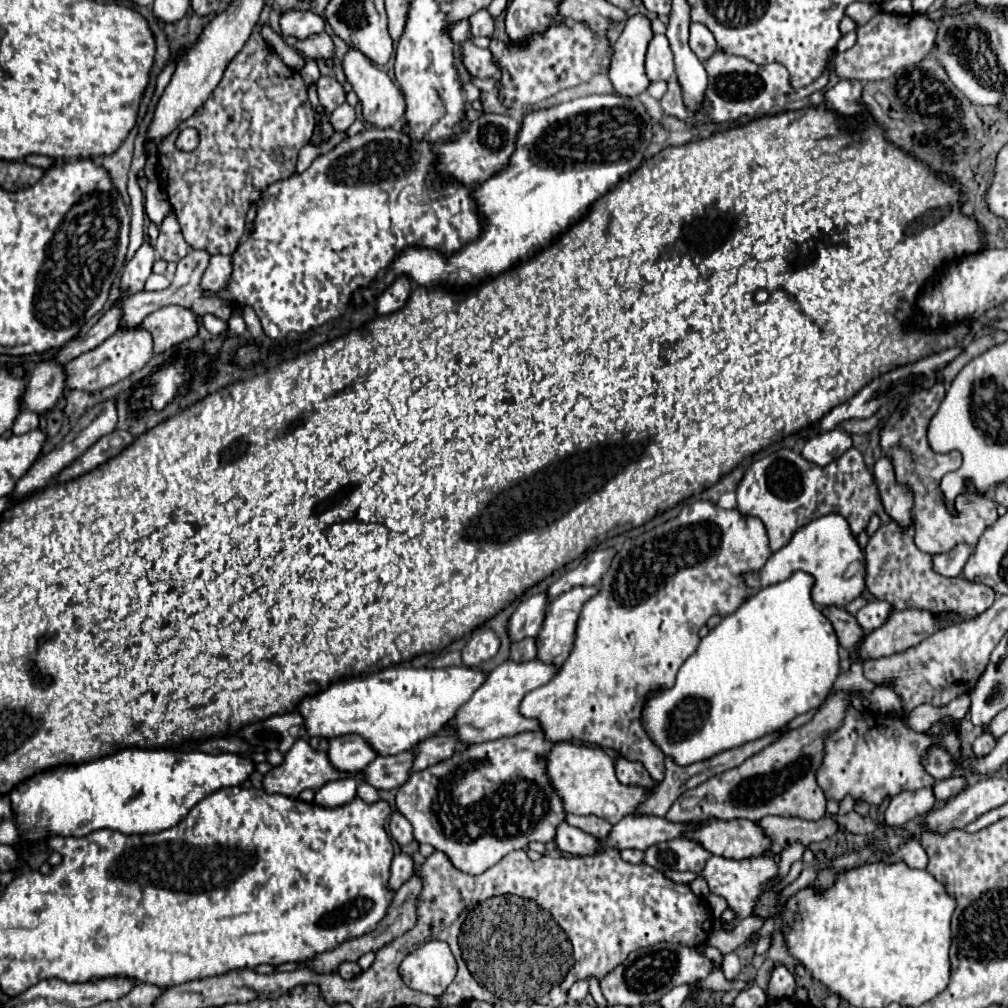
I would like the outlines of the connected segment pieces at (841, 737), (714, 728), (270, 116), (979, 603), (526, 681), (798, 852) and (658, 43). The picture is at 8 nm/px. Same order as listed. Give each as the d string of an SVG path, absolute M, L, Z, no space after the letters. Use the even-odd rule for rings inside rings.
M852 704L846 708L842 726L828 734L824 740L824 760L816 772L818 786L824 790L826 798L842 802L844 796L862 800L870 805L880 806L884 798L892 798L904 790L918 790L934 786L934 778L926 772L924 760L930 748L944 748L952 762L960 758L960 738L954 732L930 734L916 732L900 716L876 716L876 724L870 722Z
M794 572L774 586L756 590L736 612L724 616L722 622L702 638L696 654L682 664L672 688L650 690L646 694L642 726L664 756L672 758L678 766L708 760L724 750L738 748L784 728L790 720L818 708L826 700L840 674L838 640L830 620L810 598L812 584L810 574Z
M254 30L242 52L228 64L224 80L204 106L200 106L194 116L184 120L166 140L162 140L158 148L158 156L164 158L166 164L166 180L162 180L162 186L182 228L184 240L192 248L202 248L210 254L232 254L244 236L244 220L250 204L262 196L264 188L296 172L298 152L310 142L312 130L314 110L306 96L300 72L286 66L262 34ZM186 128L194 128L200 134L200 144L192 152L176 148L176 138Z
M888 522L888 524L882 524L876 534L870 538L868 546L866 546L866 590L878 598L878 600L884 600L892 606L892 610L904 610L904 608L920 608L920 610L926 610L926 612L932 612L934 616L956 616L960 622L964 620L974 620L978 618L982 612L986 612L992 604L994 604L994 590L984 586L984 584L970 584L968 580L962 580L960 576L956 578L944 578L944 576L938 576L934 570L932 570L932 556L930 554L924 554L920 552L914 542L912 542L912 536L914 536L914 528L910 526L908 530L900 530L898 524L894 522Z
M506 660L504 664L488 672L484 684L474 692L474 696L464 706L458 708L456 716L446 724L446 728L454 728L456 738L462 744L480 744L488 740L498 740L502 736L514 736L518 732L538 730L538 722L520 716L518 706L530 690L536 690L542 684L550 682L556 672L558 672L558 666L548 666L548 664L542 664L540 660L530 660L522 664Z
M795 843L784 852L781 852L780 854L780 862L778 864L778 871L783 871L783 876L781 873L778 873L777 876L780 880L785 878L787 874L789 873L791 865L802 859L803 853L804 853L805 847L802 846L800 843Z
M656 34L648 44L646 74L650 80L670 80L674 74L674 54L664 34Z

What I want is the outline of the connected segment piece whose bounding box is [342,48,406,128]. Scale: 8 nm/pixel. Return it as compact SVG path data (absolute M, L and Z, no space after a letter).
M348 48L348 52L342 58L342 68L344 68L344 74L346 74L348 82L352 84L354 92L360 98L362 114L364 114L364 120L368 124L378 126L378 128L388 128L388 126L396 126L404 118L406 98L400 90L400 86L394 84L392 78L384 70L380 70L378 66L368 62L368 58L358 48Z

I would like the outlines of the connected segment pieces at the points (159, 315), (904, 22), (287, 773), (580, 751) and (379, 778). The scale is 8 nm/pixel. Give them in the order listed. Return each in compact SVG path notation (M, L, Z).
M164 306L152 312L142 320L140 328L152 334L154 354L166 352L198 332L196 314L182 306Z
M878 12L870 22L858 28L856 44L846 52L836 54L834 70L840 78L848 80L886 80L900 68L920 62L930 52L934 46L936 28L936 22L924 14L890 16L886 12Z
M298 738L294 742L294 746L284 754L284 762L280 766L274 766L266 776L264 776L264 790L268 794L282 794L282 796L290 796L290 798L298 798L298 794L302 790L318 790L322 784L336 780L336 778L344 778L348 774L342 772L334 772L334 768L330 768L330 760L326 760L324 752L316 752L310 748L306 738Z
M560 742L550 748L546 754L546 772L550 778L552 788L560 796L564 804L566 814L594 814L604 818L604 806L612 802L616 806L616 816L610 822L618 822L622 816L628 816L636 810L636 806L648 796L648 790L624 786L618 782L614 774L614 762L602 748L588 748L588 746L576 746L572 742Z
M402 752L396 756L376 756L364 770L364 782L376 790L392 790L408 780L408 770L414 760L414 752Z

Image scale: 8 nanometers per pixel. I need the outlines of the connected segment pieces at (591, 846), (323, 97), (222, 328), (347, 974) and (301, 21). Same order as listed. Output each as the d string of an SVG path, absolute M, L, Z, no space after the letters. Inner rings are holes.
M568 822L558 824L556 828L556 848L564 854L594 854L598 848L598 840L594 836L586 836L582 830L572 828Z
M322 76L318 80L318 98L328 112L334 112L340 104L346 102L346 92L334 76Z
M206 314L206 316L204 316L204 326L206 326L206 330L208 330L210 334L216 336L216 334L226 332L228 322L222 320L222 318L218 318L218 316L214 316L214 314Z
M344 962L339 966L338 973L342 976L343 979L349 980L352 976L360 974L359 965L356 962Z
M290 8L280 12L280 28L284 36L298 36L306 38L310 34L318 34L326 28L326 22L320 14L312 10L298 10Z

